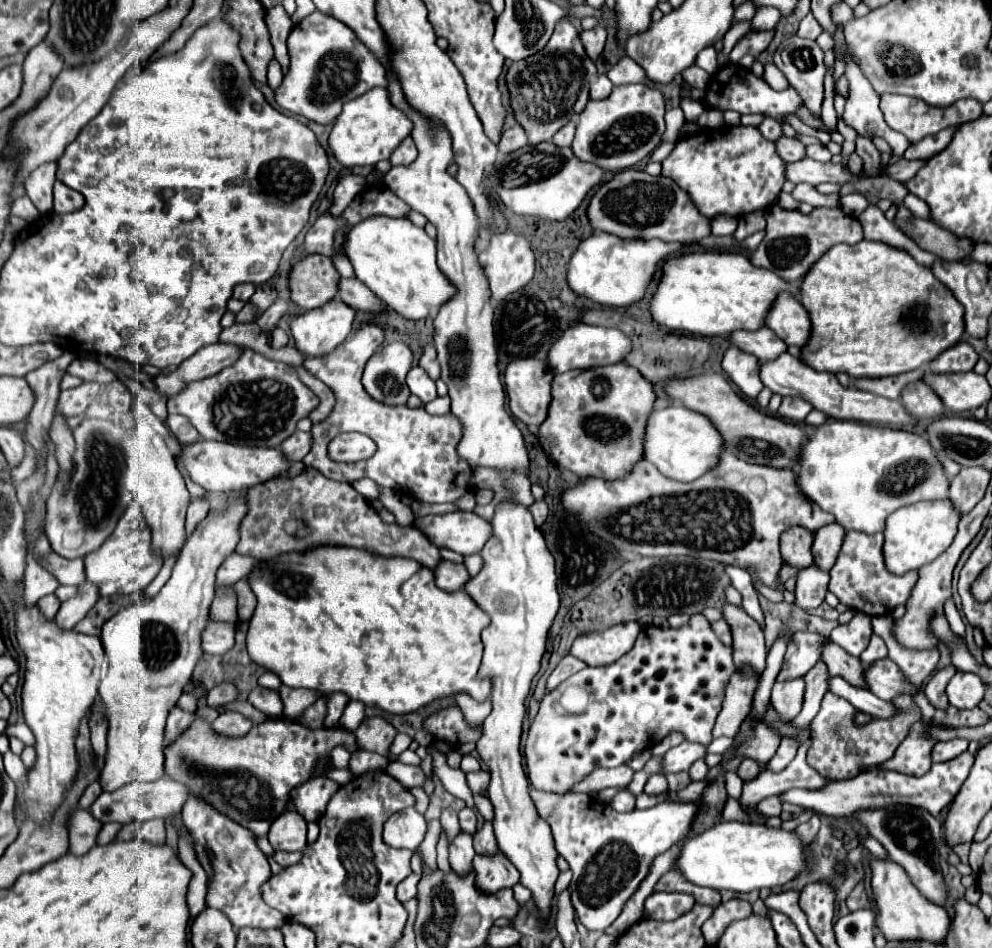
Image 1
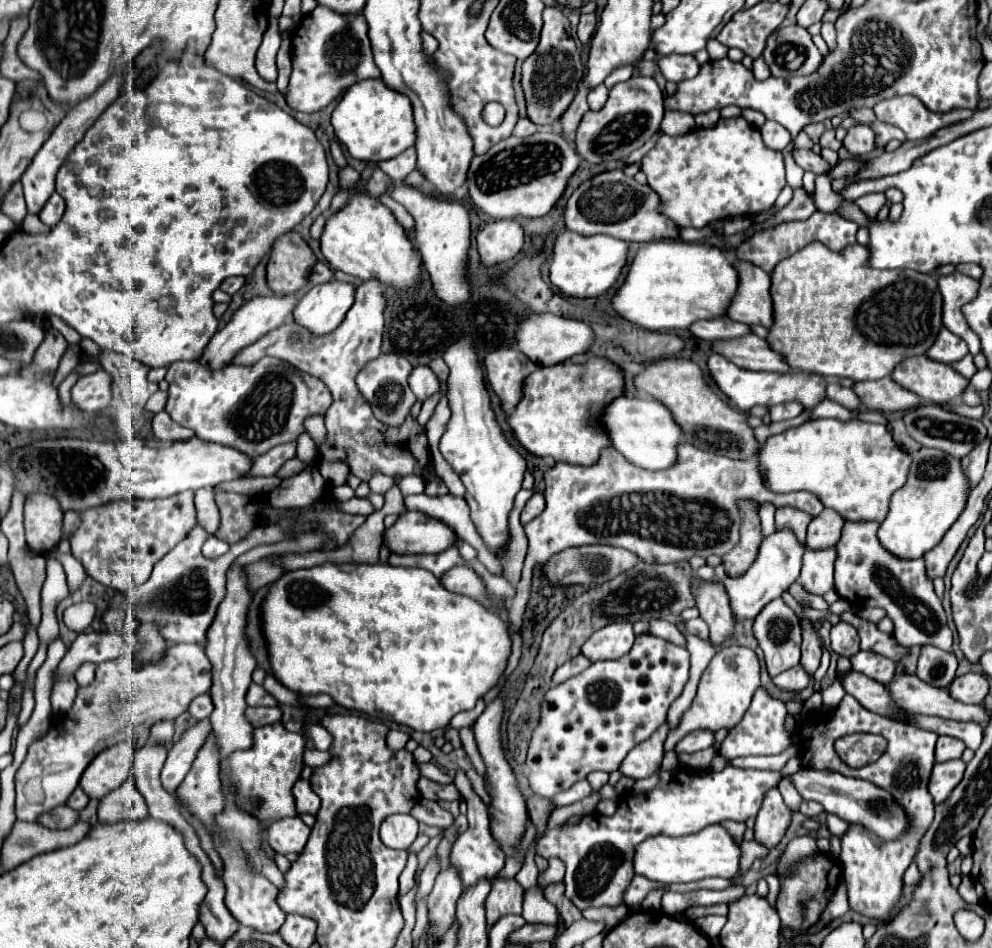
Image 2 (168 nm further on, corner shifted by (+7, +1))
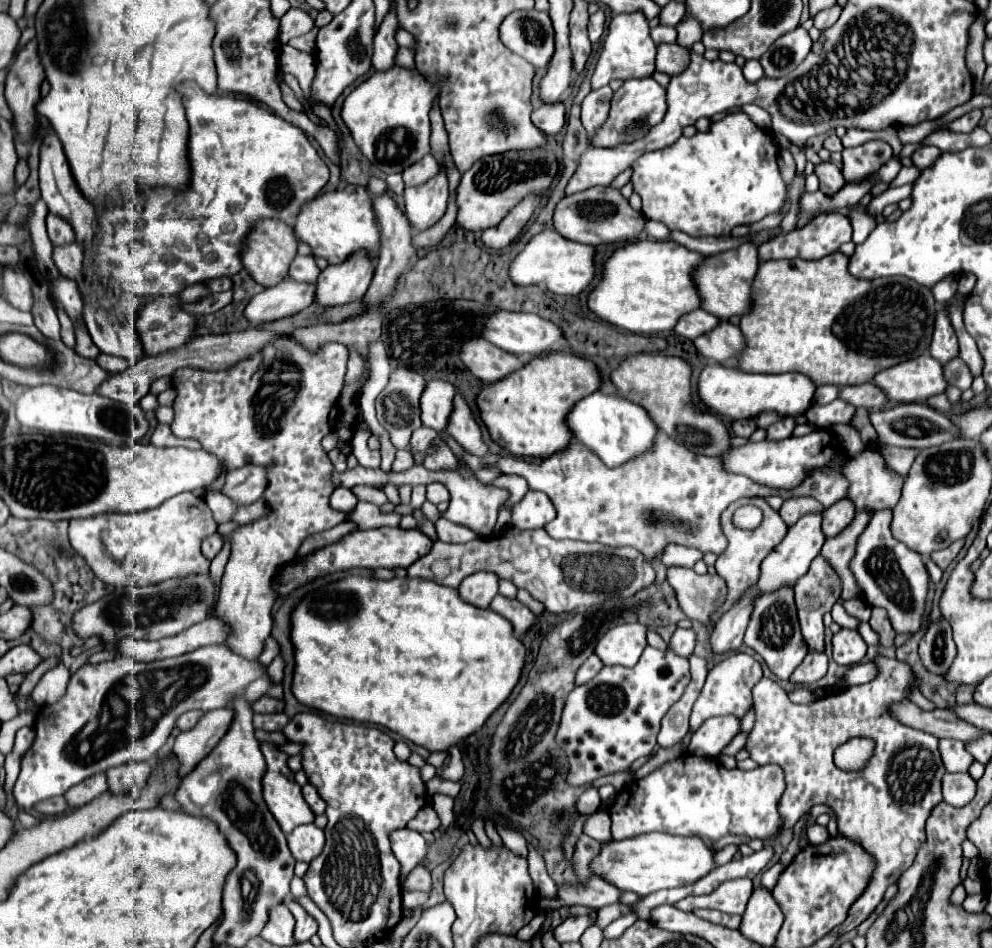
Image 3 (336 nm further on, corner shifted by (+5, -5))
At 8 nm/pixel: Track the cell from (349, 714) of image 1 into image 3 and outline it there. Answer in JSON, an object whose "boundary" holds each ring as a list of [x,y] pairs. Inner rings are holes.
{"boundary":[[[203,646],[193,652],[187,652],[183,656],[155,660],[155,662],[135,662],[131,658],[117,656],[113,660],[101,662],[101,664],[85,664],[81,666],[69,680],[69,688],[61,702],[47,704],[41,708],[37,722],[35,722],[35,746],[27,750],[27,754],[21,760],[21,772],[15,784],[15,800],[21,808],[31,810],[35,804],[65,794],[71,786],[83,782],[85,778],[105,772],[113,766],[127,764],[131,760],[135,762],[147,762],[155,760],[157,750],[167,742],[171,730],[175,728],[177,718],[187,710],[215,710],[225,708],[225,704],[231,700],[231,696],[245,696],[247,702],[255,702],[261,696],[273,696],[283,698],[281,684],[271,684],[265,670],[259,662],[245,660],[237,654],[233,654],[225,646]]]}

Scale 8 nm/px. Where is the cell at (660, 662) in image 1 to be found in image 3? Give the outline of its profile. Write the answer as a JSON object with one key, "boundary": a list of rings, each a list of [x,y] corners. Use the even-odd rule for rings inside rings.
{"boundary":[[[647,646],[643,650],[639,662],[633,668],[603,666],[601,672],[593,680],[589,680],[583,686],[575,686],[565,700],[561,724],[557,730],[557,746],[569,758],[569,772],[565,776],[565,782],[569,786],[585,786],[585,784],[593,782],[595,778],[629,770],[629,766],[637,758],[651,754],[657,746],[655,738],[659,732],[661,718],[667,714],[671,704],[675,704],[681,698],[689,680],[691,678],[689,678],[689,660],[687,658],[677,656],[671,648],[657,650],[657,648]]]}

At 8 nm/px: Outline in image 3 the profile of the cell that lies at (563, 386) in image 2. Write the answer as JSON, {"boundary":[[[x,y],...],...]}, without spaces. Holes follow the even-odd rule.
{"boundary":[[[555,352],[527,362],[521,370],[505,376],[497,384],[485,384],[479,394],[481,418],[491,438],[509,454],[523,458],[549,458],[569,446],[573,434],[565,424],[567,414],[585,396],[601,388],[597,366],[581,356]]]}

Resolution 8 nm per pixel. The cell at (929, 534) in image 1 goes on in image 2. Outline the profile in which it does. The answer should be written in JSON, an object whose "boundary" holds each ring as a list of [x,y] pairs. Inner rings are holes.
{"boundary":[[[925,446],[913,452],[911,458],[907,482],[891,496],[889,514],[879,526],[879,540],[899,558],[921,558],[927,550],[937,546],[963,512],[971,490],[969,478],[961,468],[961,458]]]}

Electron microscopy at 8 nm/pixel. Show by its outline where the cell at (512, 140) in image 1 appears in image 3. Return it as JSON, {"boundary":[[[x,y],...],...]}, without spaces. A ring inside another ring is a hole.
{"boundary":[[[563,104],[541,106],[531,114],[531,120],[541,132],[547,132],[547,136],[553,136],[565,126],[565,108]]]}

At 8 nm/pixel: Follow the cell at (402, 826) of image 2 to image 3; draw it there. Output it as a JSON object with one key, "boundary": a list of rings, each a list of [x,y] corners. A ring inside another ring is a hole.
{"boundary":[[[399,828],[391,832],[391,850],[401,862],[401,882],[403,878],[417,866],[425,854],[427,854],[427,844],[423,836],[411,828]]]}

